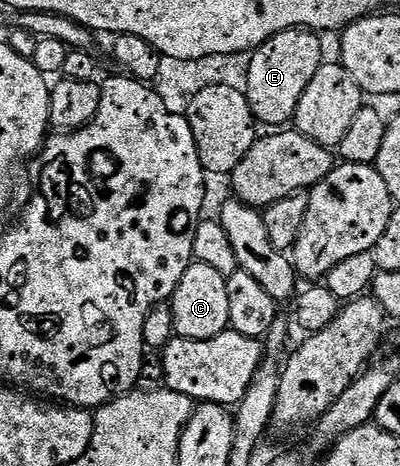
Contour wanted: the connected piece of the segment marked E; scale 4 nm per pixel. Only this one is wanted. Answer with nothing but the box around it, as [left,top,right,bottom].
[245,28,323,128]

